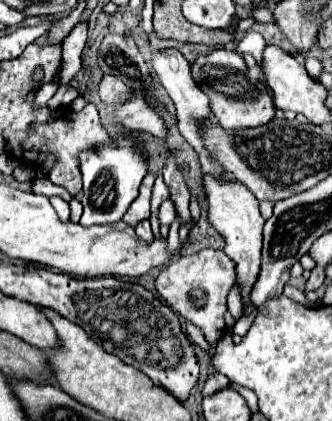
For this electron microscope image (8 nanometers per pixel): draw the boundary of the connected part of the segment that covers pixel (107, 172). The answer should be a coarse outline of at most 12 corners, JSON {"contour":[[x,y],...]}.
{"contour":[[133,133],[79,153],[81,225],[119,221],[149,169]]}

